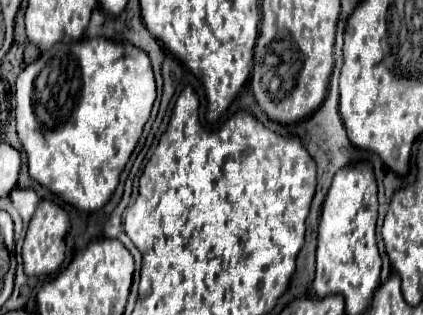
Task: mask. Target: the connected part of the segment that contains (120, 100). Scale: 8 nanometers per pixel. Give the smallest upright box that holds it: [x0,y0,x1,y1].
[16,38,154,212]

